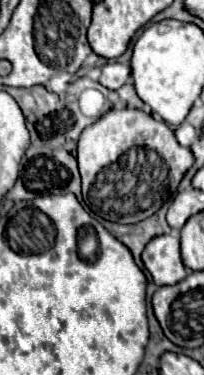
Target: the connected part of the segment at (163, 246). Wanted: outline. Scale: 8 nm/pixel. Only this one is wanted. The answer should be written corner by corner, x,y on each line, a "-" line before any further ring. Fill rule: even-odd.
173,234
151,238
141,254
141,260
157,286
177,284
187,276
187,268
183,266
179,254
179,238

